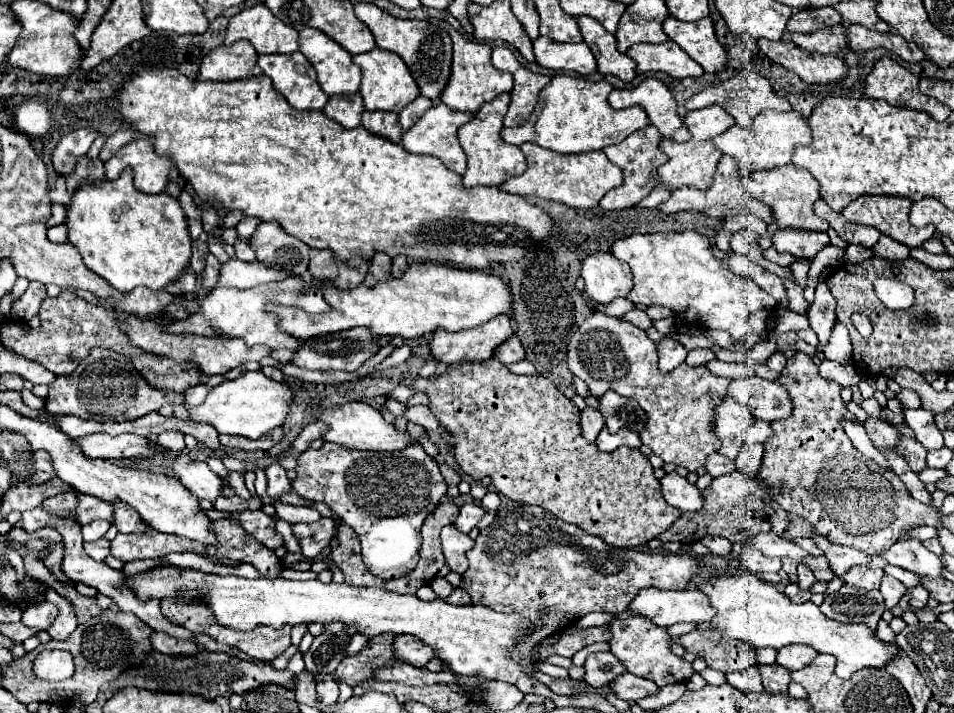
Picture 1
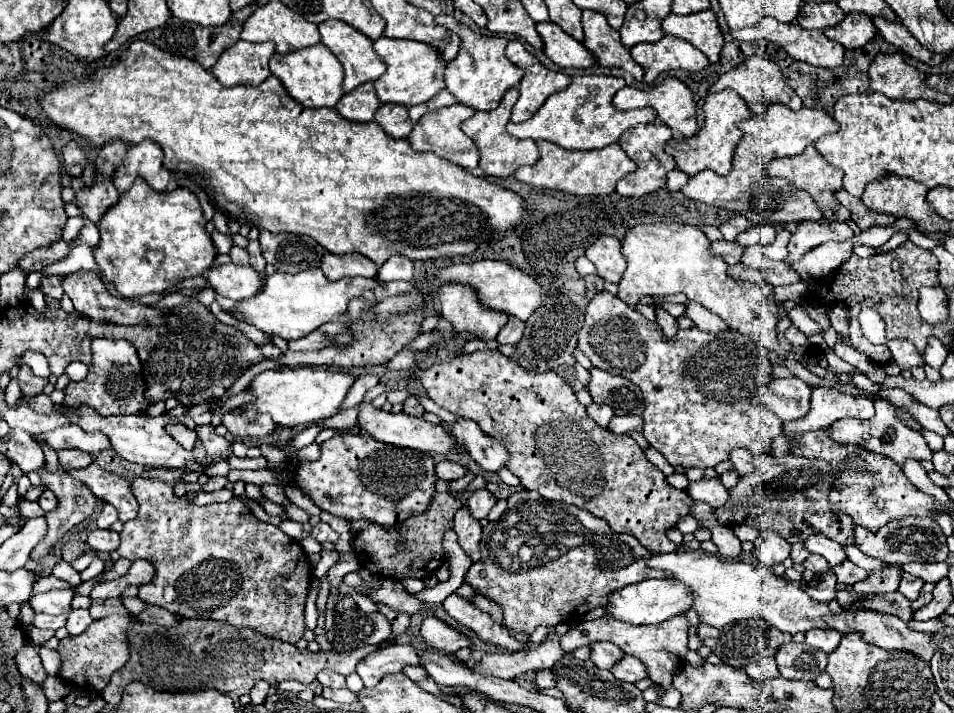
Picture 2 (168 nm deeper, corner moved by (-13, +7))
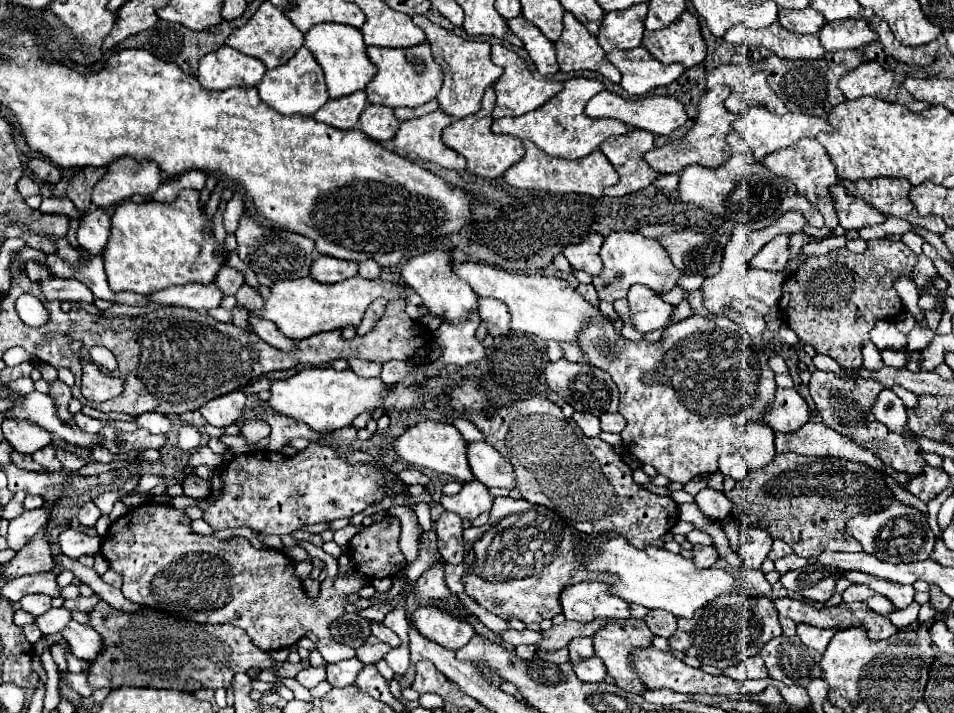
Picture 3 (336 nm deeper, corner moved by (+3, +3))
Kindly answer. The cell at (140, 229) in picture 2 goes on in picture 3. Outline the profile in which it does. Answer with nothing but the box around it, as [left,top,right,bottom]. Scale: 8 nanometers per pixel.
[102,190,230,294]

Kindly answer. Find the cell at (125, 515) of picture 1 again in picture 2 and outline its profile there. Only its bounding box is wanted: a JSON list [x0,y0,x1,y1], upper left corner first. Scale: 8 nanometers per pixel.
[68,464,138,522]

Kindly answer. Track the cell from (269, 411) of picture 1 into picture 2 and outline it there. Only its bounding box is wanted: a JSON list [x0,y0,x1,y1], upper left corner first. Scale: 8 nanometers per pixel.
[242,368,354,426]

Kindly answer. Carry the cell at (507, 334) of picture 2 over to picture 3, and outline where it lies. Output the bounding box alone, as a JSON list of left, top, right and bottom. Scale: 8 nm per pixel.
[478,298,510,336]

